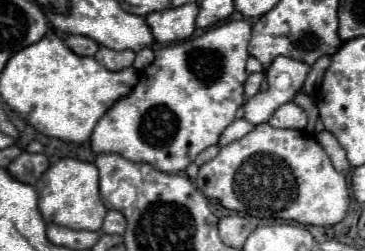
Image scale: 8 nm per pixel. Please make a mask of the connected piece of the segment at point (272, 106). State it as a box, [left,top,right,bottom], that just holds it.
[243,56,311,126]

